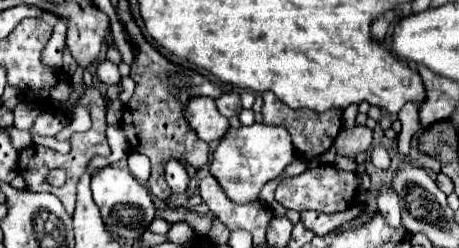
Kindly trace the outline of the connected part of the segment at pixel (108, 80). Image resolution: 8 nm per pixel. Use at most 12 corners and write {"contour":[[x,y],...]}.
{"contour":[[110,60],[98,66],[98,78],[104,84],[120,82],[118,66]]}

